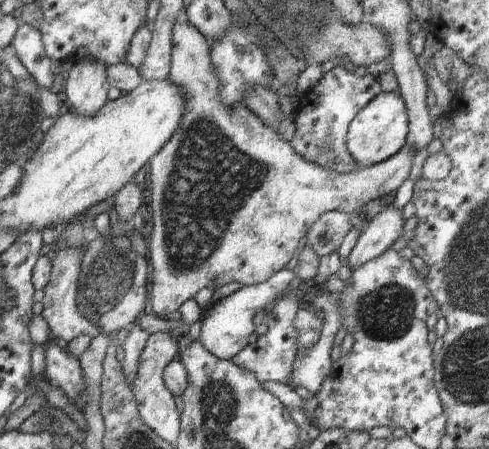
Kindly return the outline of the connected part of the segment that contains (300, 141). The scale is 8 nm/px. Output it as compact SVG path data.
M336 65L334 69L323 75L314 89L310 89L298 99L299 105L296 111L297 114L293 119L296 124L296 134L290 142L292 148L307 161L320 165L327 170L333 170L338 174L352 172L355 168L358 168L358 165L352 160L350 153L347 151L346 137L350 123L354 120L354 117L382 91L378 79L369 73L364 75L364 77L359 77L355 75L352 70L344 66Z

